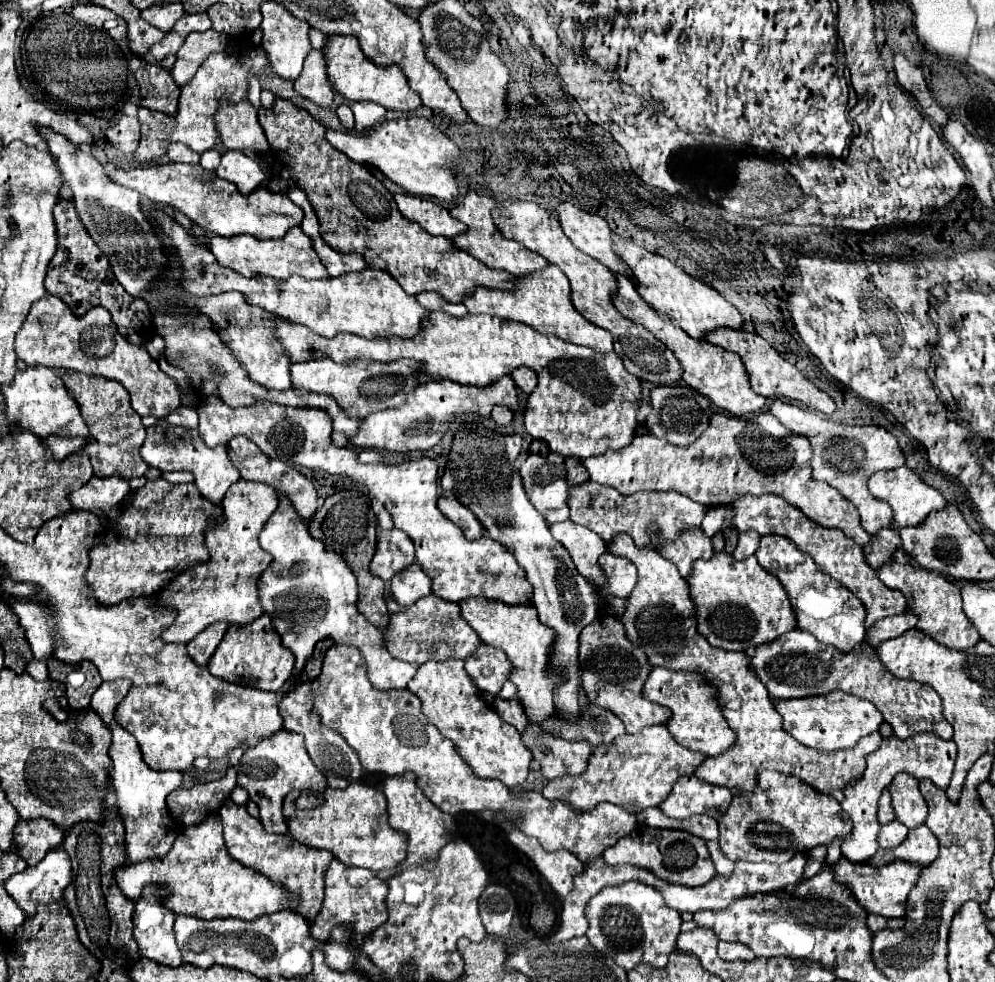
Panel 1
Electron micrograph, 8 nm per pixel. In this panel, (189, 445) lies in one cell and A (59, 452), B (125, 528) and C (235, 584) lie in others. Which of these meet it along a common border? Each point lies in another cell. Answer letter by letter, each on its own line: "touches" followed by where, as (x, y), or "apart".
A: apart
B: touches (202, 494)
C: touches (227, 490)

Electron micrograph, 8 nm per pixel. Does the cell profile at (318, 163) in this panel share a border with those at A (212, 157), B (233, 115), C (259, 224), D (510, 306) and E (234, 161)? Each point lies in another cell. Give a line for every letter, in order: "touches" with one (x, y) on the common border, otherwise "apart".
A: apart
B: touches (263, 132)
C: touches (273, 190)
D: touches (490, 287)
E: touches (270, 177)

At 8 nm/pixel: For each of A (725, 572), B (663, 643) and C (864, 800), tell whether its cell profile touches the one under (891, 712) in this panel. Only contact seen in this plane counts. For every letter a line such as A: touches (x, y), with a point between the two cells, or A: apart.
A: touches (772, 640)
B: touches (760, 680)
C: touches (923, 732)

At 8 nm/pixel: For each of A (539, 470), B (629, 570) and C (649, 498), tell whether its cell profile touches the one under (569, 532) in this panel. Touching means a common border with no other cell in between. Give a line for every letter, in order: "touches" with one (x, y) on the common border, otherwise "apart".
A: touches (558, 521)
B: touches (601, 570)
C: touches (589, 528)

